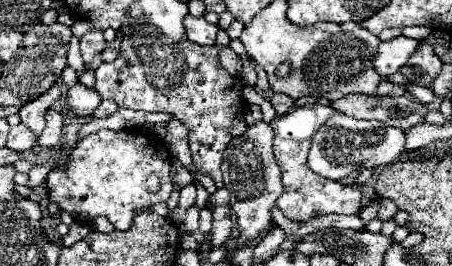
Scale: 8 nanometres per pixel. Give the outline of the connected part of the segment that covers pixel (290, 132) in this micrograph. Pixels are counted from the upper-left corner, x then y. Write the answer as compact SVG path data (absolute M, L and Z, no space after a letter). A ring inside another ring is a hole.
M315 103L315 105L293 107L283 117L275 117L271 121L271 127L275 131L273 153L275 153L275 159L281 167L281 179L283 179L283 187L285 187L277 205L287 219L309 221L315 215L325 215L325 213L359 213L361 197L363 197L359 185L347 185L345 187L333 179L323 179L323 177L315 175L307 167L307 153L309 153L311 137L315 135L319 125L325 123L333 113L335 113L333 107Z

